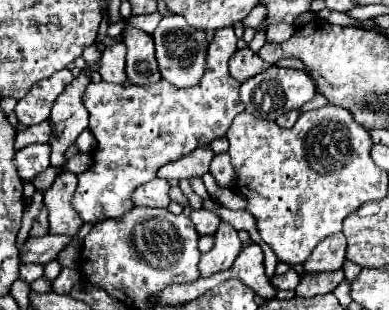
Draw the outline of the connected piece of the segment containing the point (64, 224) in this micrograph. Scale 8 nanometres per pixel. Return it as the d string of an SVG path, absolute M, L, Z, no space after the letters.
M61 171L53 185L43 193L45 207L49 211L49 233L75 237L81 231L83 219L79 219L79 213L75 213L71 205L75 187L77 187L75 173Z

